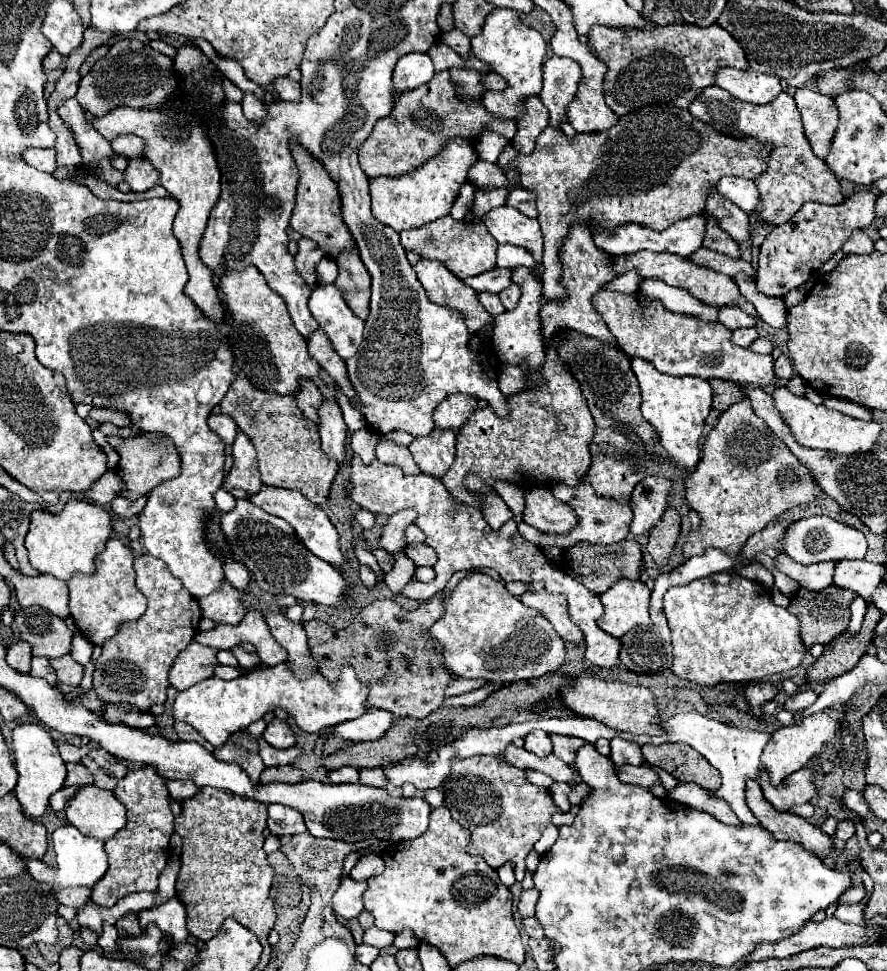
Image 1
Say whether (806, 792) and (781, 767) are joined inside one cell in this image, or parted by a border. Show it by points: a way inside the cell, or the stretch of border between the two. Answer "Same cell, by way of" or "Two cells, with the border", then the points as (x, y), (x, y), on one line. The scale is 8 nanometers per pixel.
Two cells, with the border (762, 769), (769, 775), (771, 784), (779, 786), (791, 774), (808, 767)

